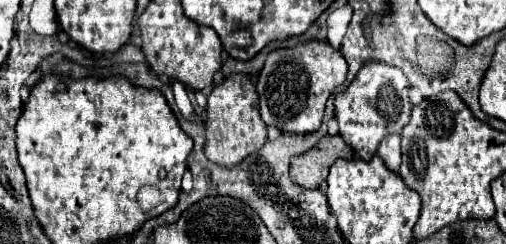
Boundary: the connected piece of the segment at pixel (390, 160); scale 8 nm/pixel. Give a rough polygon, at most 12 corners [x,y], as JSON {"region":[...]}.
{"region":[[386,135],[378,155],[390,171],[400,167],[400,135]]}

